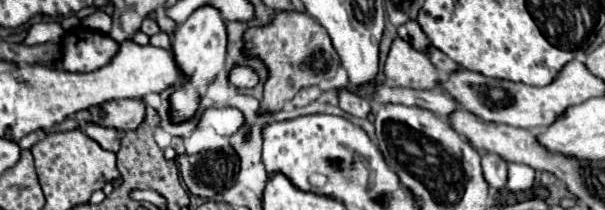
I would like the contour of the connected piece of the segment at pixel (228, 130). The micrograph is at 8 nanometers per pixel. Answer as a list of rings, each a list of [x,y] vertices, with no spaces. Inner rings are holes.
[[[210,108],[202,114],[198,128],[210,126],[222,136],[232,136],[242,124],[244,124],[244,118],[236,108]]]

